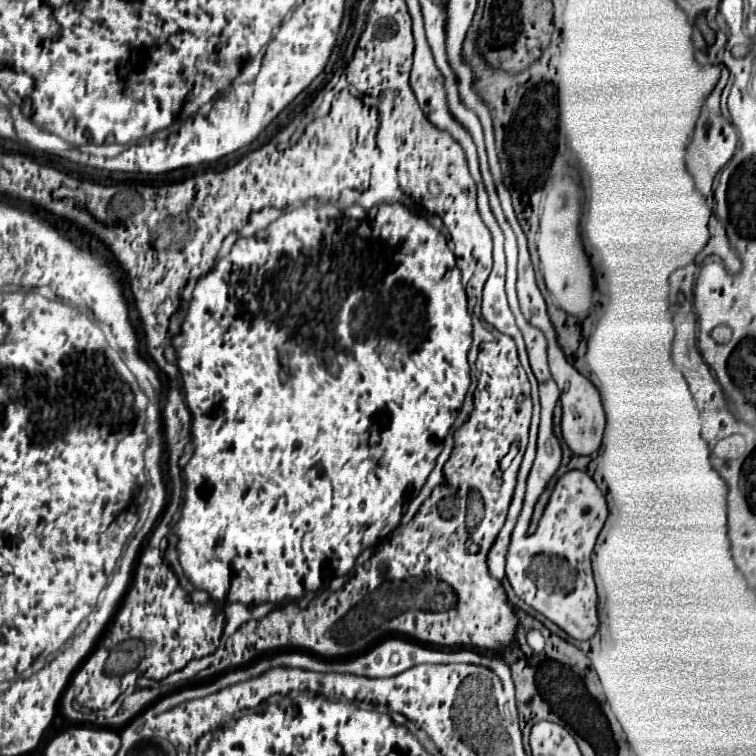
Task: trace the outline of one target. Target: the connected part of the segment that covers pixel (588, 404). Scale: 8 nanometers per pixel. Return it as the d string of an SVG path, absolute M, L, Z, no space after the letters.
M552 333L552 341L548 341L548 369L560 389L560 403L562 403L560 429L564 443L574 455L592 455L594 451L598 451L604 433L604 409L600 403L600 395L598 389L566 361L564 353L556 343L556 333Z

